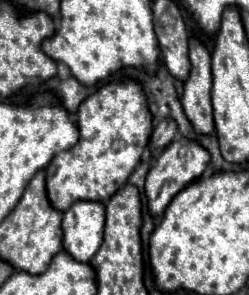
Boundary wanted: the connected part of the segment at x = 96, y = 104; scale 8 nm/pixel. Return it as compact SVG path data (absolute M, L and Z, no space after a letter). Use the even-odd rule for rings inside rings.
M132 80L110 82L88 96L78 108L80 140L74 148L60 152L46 168L46 192L58 212L66 212L78 200L108 202L138 166L152 132L152 116L140 84Z

